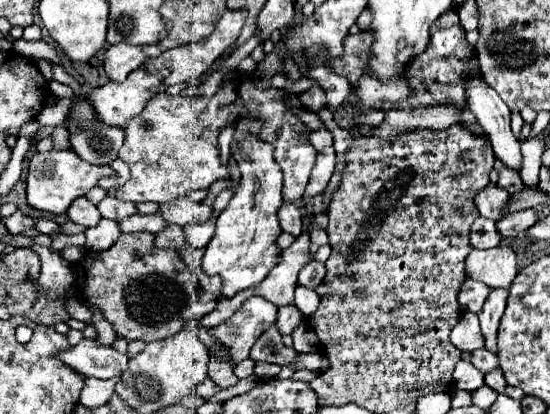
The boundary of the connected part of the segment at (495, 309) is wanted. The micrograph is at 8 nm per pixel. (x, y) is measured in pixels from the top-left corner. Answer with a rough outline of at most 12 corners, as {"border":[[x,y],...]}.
{"border":[[491,289],[479,311],[485,347],[497,351],[507,289]]}

